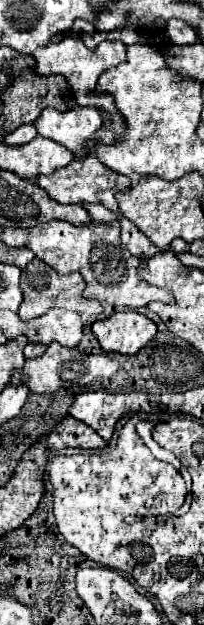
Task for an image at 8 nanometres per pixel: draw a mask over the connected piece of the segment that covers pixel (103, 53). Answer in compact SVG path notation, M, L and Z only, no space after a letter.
M66 37L62 43L40 47L40 49L34 53L34 59L36 59L36 71L38 71L38 73L42 73L42 75L58 73L58 75L64 75L64 77L68 79L68 83L70 83L70 87L72 87L72 93L74 93L74 97L76 97L76 103L78 103L79 106L93 106L98 107L98 109L106 109L106 111L110 111L110 113L114 115L112 127L100 127L100 129L96 131L96 135L92 137L90 147L94 147L96 143L114 143L114 141L118 141L118 137L122 135L122 129L124 129L124 127L122 127L122 121L124 121L124 119L118 115L118 111L116 111L116 107L114 107L114 99L112 99L110 95L96 95L92 89L94 89L98 77L100 77L106 69L110 69L110 67L114 67L114 65L118 65L118 63L122 63L122 61L126 59L126 45L124 45L124 43L120 43L120 41L102 41L102 43L96 47L96 51L90 51L80 39Z

